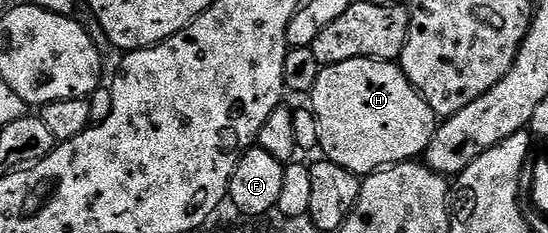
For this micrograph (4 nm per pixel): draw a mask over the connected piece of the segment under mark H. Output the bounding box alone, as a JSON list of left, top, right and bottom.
[308,59,436,177]

